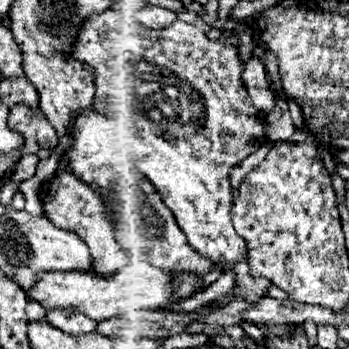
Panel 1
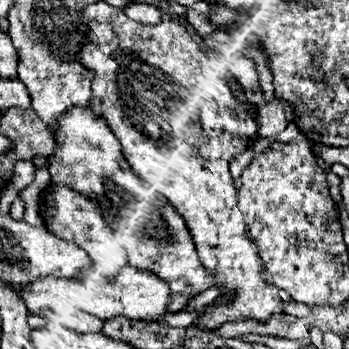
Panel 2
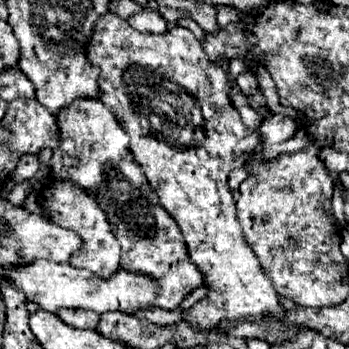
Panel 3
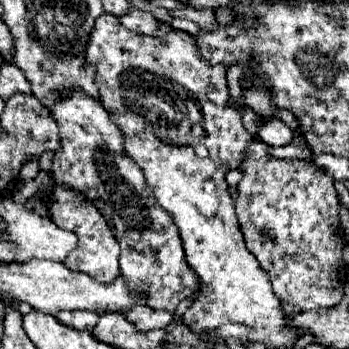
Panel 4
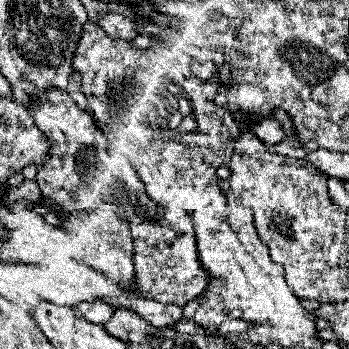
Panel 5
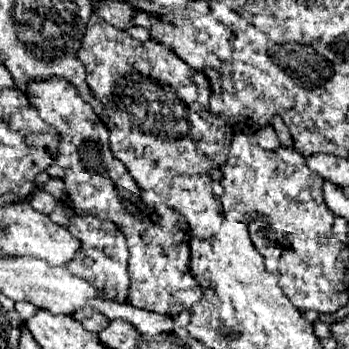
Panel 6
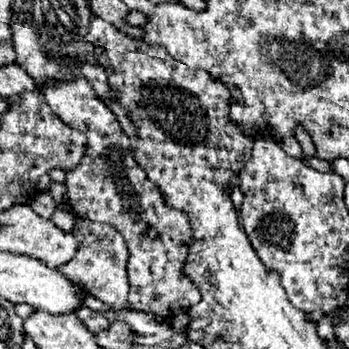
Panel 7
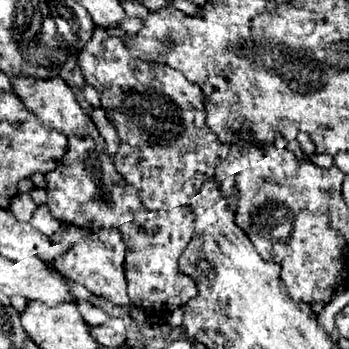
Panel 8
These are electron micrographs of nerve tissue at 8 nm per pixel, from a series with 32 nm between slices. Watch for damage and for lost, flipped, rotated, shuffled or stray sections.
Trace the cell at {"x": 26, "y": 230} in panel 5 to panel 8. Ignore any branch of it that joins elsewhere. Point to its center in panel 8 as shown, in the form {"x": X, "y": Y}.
{"x": 0, "y": 231}

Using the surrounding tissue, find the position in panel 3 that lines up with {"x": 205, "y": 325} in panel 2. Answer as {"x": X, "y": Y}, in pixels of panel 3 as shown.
{"x": 201, "y": 320}

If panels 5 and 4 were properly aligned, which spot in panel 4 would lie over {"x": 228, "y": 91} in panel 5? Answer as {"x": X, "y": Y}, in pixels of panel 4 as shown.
{"x": 235, "y": 96}

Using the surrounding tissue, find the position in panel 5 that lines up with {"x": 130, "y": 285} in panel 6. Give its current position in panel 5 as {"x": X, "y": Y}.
{"x": 134, "y": 276}

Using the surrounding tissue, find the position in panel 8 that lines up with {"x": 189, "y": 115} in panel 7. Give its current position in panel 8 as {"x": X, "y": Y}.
{"x": 168, "y": 116}

